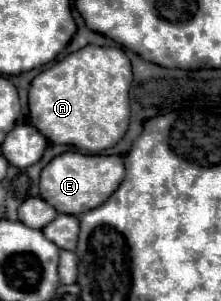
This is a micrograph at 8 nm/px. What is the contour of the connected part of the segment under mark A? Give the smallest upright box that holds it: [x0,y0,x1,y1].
[29,45,131,153]

